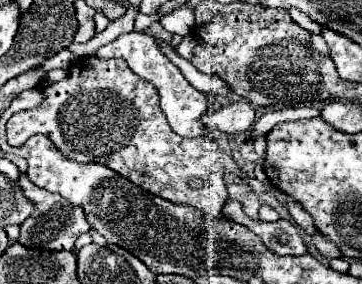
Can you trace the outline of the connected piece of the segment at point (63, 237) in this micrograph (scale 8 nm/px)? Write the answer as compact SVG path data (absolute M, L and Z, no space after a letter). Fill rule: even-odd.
M21 175L19 187L23 189L23 195L35 205L35 211L29 215L29 219L25 219L19 225L21 235L19 235L17 243L23 243L25 247L39 249L39 251L75 251L77 237L91 231L91 225L87 223L87 217L83 215L83 209L67 203L67 199L63 199L61 195L55 195L51 191L35 187L27 179L27 175Z

